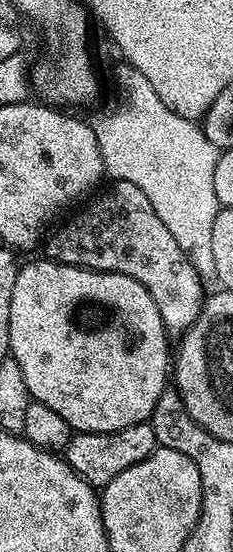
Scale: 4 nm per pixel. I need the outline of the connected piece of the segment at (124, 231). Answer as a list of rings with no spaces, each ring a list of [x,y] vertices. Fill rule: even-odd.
[[[115,181],[108,193],[103,193],[92,205],[87,205],[76,217],[71,217],[51,238],[48,236],[46,260],[55,261],[58,265],[76,265],[78,269],[96,269],[102,273],[120,273],[129,275],[153,295],[153,303],[161,311],[161,319],[165,323],[168,334],[182,335],[197,319],[203,309],[205,292],[204,278],[193,267],[190,259],[177,247],[177,239],[173,239],[169,227],[161,223],[157,211],[153,211],[153,203],[141,192],[141,187],[133,187],[128,181]]]

